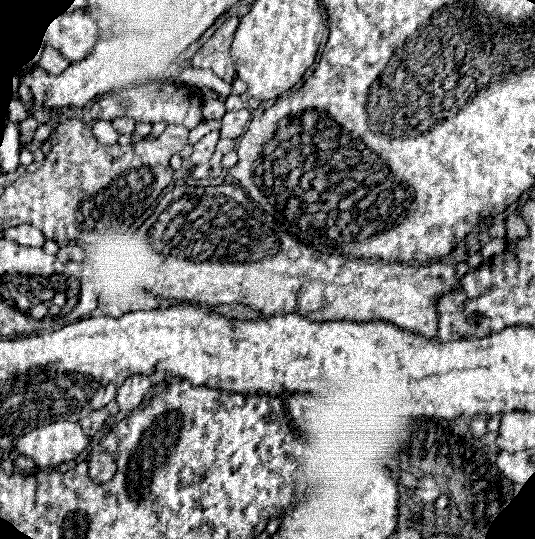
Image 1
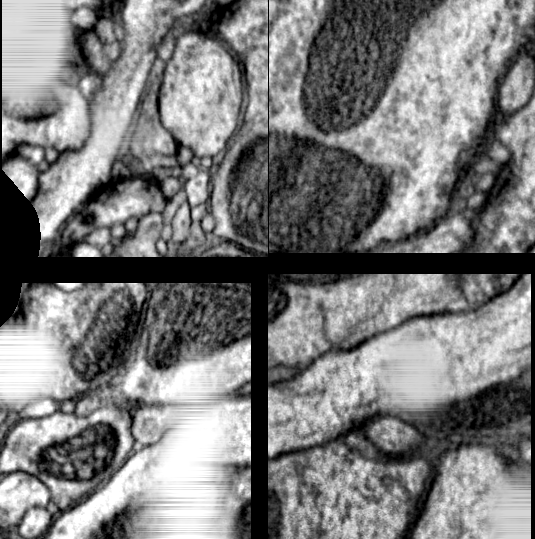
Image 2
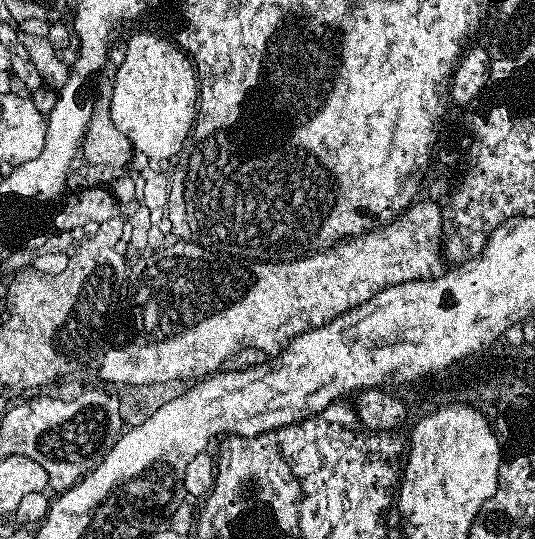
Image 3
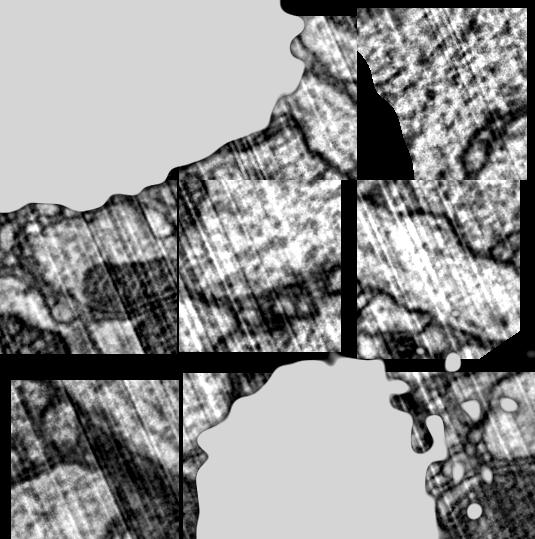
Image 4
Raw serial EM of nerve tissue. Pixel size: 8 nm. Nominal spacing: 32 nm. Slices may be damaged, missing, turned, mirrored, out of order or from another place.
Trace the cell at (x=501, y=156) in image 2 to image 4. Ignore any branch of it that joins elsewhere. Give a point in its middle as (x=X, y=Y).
(x=305, y=306)

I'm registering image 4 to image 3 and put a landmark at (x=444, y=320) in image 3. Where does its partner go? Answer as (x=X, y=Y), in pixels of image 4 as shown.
(x=171, y=423)

